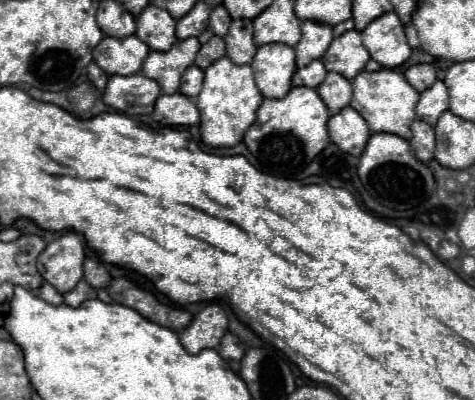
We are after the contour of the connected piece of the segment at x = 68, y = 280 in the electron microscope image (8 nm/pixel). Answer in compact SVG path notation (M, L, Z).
M68 231L46 245L38 257L38 273L60 293L72 291L82 279L82 261L84 261L84 243L82 237L74 231Z

